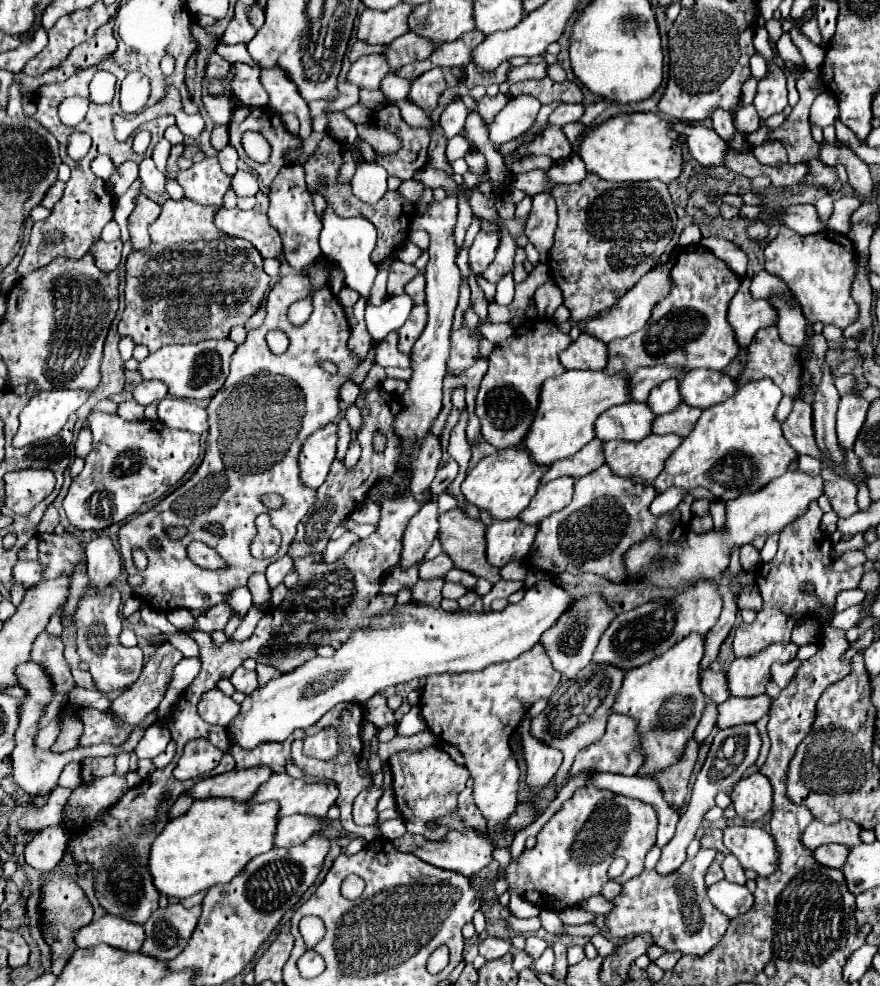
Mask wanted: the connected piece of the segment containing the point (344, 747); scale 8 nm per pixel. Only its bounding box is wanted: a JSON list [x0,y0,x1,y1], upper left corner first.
[292,703,380,841]

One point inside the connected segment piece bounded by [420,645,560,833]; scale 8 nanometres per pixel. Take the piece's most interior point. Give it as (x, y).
(476, 712)

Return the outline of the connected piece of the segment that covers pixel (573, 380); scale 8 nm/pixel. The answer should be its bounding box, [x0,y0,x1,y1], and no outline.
[522,371,630,465]

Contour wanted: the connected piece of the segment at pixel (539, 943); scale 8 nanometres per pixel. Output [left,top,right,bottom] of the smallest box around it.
[524,935,548,959]

